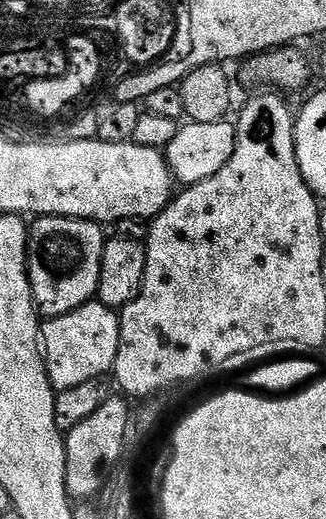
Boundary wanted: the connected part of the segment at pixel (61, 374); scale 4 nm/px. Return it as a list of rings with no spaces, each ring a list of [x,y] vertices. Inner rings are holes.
[[[94,299],[67,315],[50,317],[40,326],[39,340],[45,370],[54,390],[76,387],[87,379],[112,374],[115,355],[119,355],[121,319],[118,310],[108,309]]]

